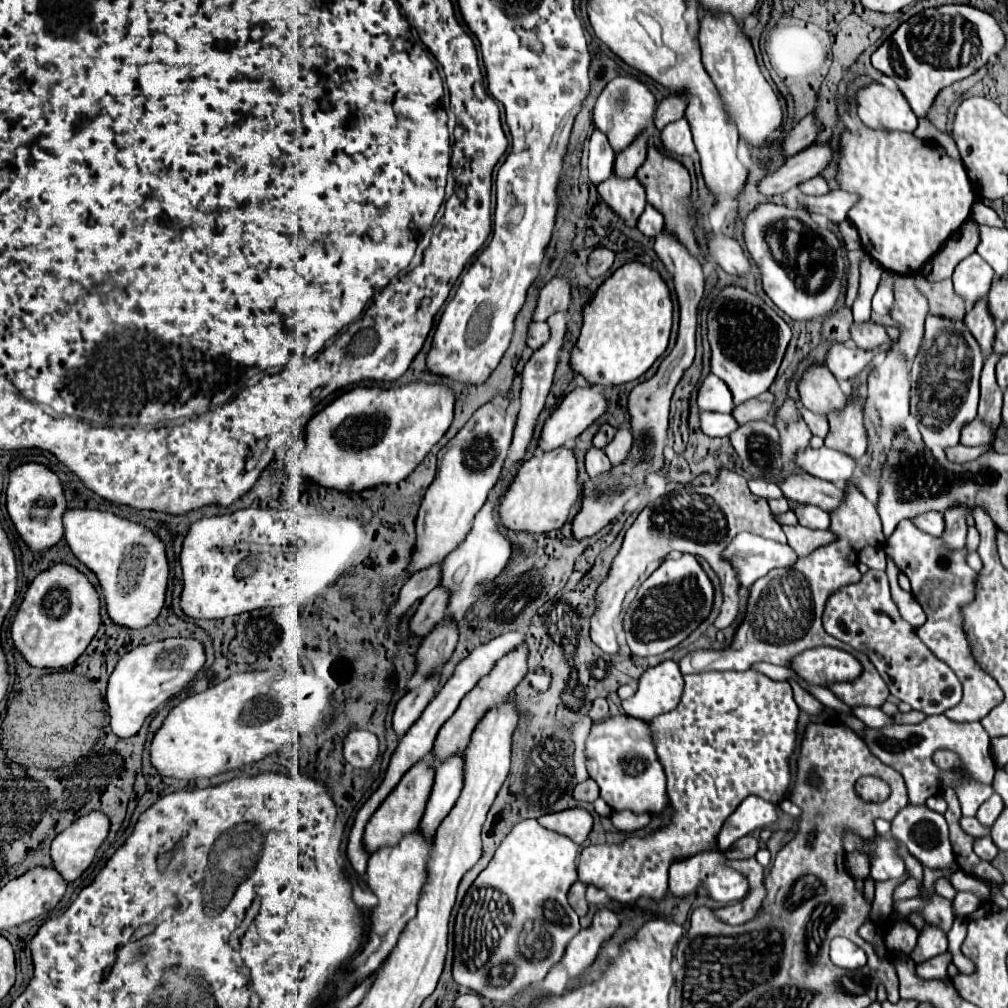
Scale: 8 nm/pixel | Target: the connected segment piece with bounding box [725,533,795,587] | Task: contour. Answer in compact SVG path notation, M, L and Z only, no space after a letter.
M741 533L725 549L725 557L739 571L741 587L753 585L771 569L791 567L795 563L795 551L789 545L779 545L771 539Z

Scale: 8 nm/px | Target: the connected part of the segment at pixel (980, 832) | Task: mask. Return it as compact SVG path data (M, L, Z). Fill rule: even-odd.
M963 817L961 827L963 827L963 831L967 831L969 835L973 835L977 839L987 837L989 831L991 831L991 827L985 827L981 821L977 821L977 817Z

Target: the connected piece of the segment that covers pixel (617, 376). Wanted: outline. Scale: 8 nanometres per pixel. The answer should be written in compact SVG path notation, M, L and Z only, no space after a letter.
M629 261L593 295L583 311L581 335L571 351L571 367L595 385L621 385L641 377L667 349L673 301L665 279L649 265Z

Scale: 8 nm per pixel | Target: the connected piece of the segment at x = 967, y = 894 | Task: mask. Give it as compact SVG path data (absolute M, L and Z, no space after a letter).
M959 891L953 899L953 911L957 917L971 915L981 905L981 899L977 895L971 895L971 891Z

